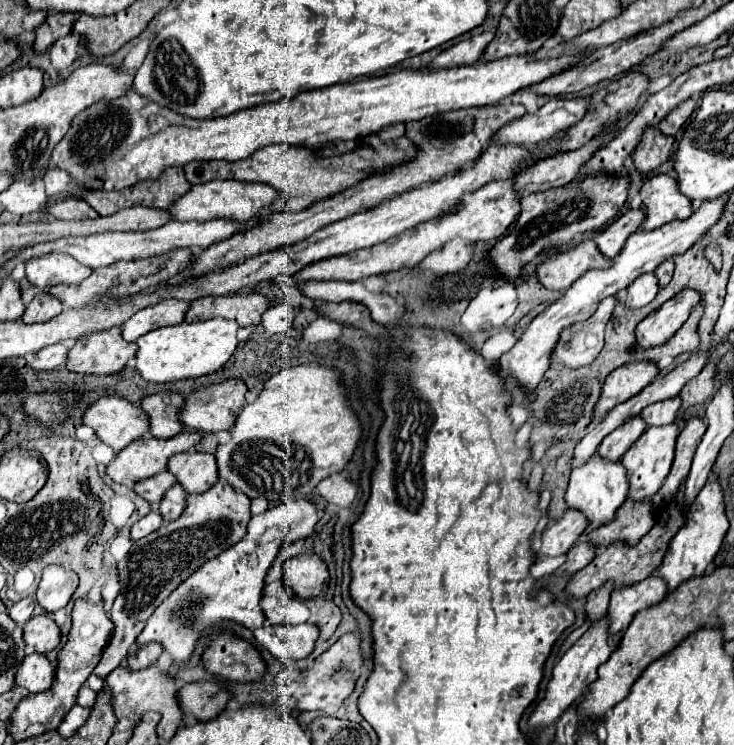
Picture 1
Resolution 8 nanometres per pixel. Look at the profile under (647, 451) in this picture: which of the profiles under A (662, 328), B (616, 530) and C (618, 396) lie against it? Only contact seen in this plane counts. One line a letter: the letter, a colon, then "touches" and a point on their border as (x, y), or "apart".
A: apart
B: touches (638, 499)
C: apart

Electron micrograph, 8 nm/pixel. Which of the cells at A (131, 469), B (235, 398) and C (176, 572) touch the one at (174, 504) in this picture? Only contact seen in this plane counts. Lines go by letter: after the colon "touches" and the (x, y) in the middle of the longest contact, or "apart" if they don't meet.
A: apart
B: apart
C: touches (181, 513)

